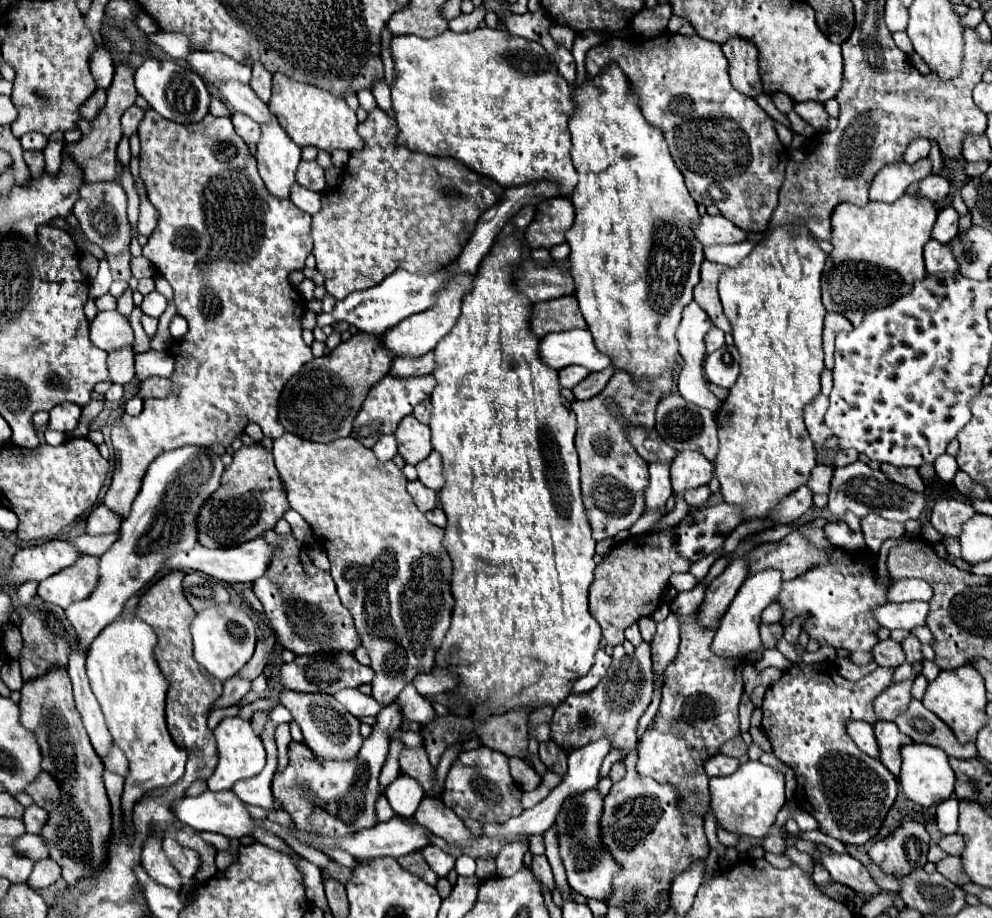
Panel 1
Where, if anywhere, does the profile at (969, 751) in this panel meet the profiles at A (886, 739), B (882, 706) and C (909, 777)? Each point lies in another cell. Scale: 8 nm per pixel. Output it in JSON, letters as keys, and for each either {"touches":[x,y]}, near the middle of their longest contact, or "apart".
{"A":{"touches":[902,732]},"B":{"touches":[904,711]},"C":{"touches":[934,746]}}

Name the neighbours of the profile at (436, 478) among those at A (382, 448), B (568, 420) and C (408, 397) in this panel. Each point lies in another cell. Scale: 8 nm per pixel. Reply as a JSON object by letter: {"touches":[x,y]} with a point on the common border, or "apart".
{"A":"apart","B":{"touches":[442,468]},"C":"apart"}

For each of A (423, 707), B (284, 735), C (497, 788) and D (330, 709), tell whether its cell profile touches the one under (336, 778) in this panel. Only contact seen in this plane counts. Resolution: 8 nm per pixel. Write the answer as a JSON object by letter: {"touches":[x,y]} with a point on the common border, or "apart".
{"A":{"touches":[401,710]},"B":{"touches":[288,758]},"C":"apart","D":{"touches":[332,759]}}

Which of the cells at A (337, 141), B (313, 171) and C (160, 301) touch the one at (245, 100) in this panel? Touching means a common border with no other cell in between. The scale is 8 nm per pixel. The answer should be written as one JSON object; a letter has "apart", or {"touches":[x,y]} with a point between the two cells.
{"A":{"touches":[269,109]},"B":"apart","C":"apart"}

